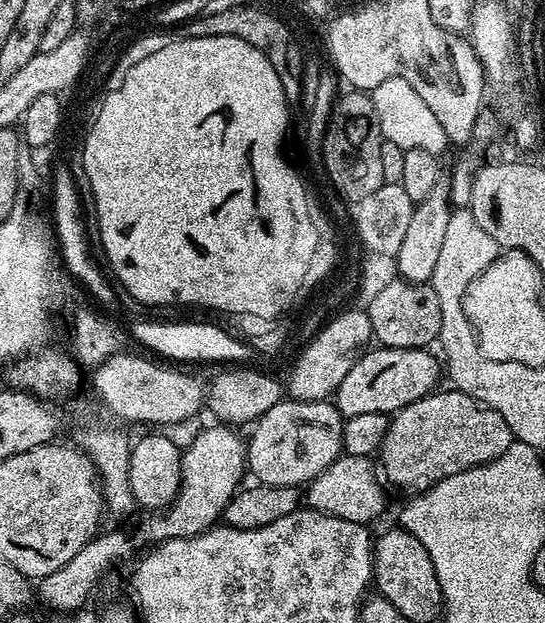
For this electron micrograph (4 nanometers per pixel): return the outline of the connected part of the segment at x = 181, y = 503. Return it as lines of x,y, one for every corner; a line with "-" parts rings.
215,422
212,428
204,427
197,434
197,438
193,438
193,442
187,448
182,449
181,452
181,474
183,475
183,480
179,483
179,493
175,496
175,500
167,505
166,508
162,510
152,511
150,514
144,515
147,516
139,524
139,532
143,535
143,540
147,543
147,546
162,544
164,540
172,540
173,538
185,538
186,536
200,536
202,532
206,532
208,528
212,527
222,517
225,506
234,498
235,493
239,491
241,485
244,483
243,472
245,476
245,469
247,468
247,446
244,440
244,437
239,437
234,427
228,426
222,422

